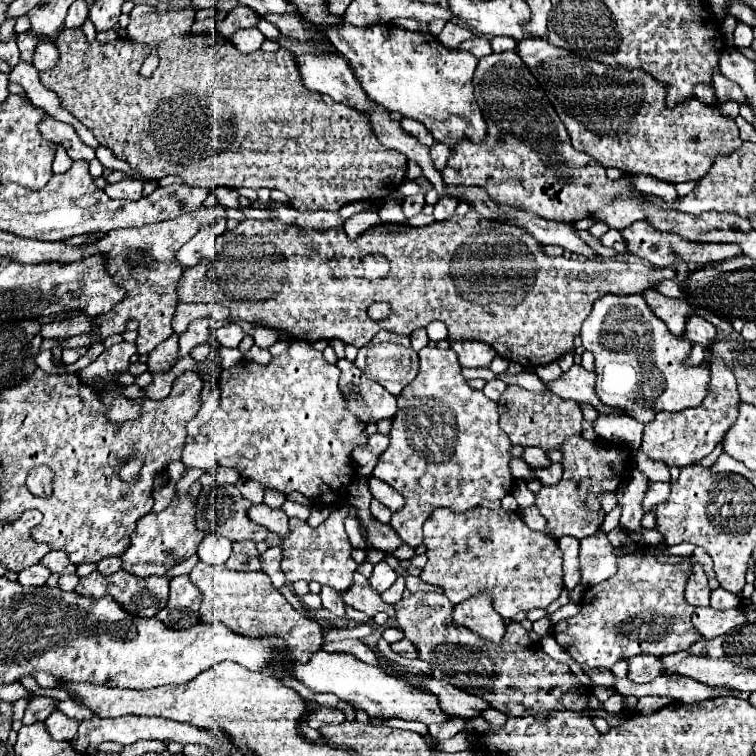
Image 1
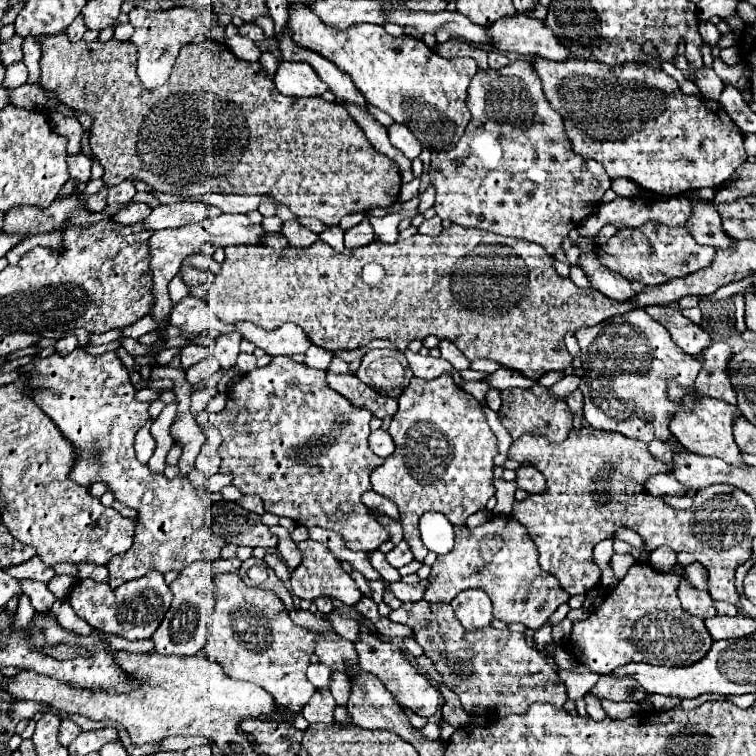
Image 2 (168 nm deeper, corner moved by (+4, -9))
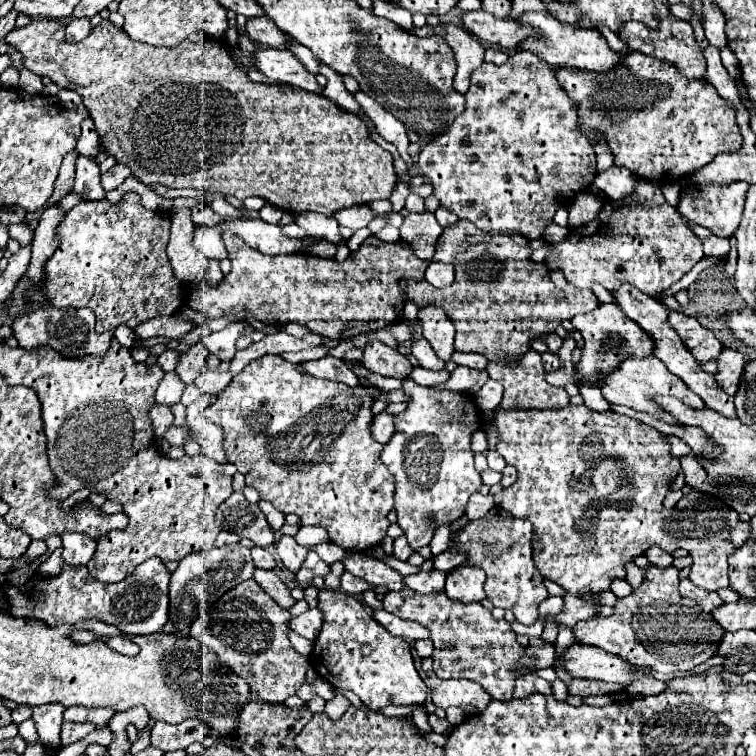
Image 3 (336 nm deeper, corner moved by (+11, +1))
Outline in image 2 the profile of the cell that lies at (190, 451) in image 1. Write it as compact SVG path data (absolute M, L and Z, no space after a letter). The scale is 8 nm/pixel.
M201 427L205 433L205 443L197 455L195 467L205 473L207 477L213 477L215 473L219 473L219 465L221 465L221 457L219 457L219 445L221 445L221 435L215 427Z

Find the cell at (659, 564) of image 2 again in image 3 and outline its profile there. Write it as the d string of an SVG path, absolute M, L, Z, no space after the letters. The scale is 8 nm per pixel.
M650 547L644 555L646 555L648 561L650 561L652 565L656 565L656 567L668 567L668 565L672 565L672 561L674 561L674 557L672 557L670 553L666 553L664 549L660 549L660 547Z

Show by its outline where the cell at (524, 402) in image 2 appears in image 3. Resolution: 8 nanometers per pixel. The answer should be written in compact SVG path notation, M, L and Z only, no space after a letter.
M536 351L528 353L528 357L520 361L520 365L500 365L500 363L490 361L486 371L492 379L496 379L504 387L500 409L510 411L510 409L564 409L568 407L568 393L564 391L564 387L552 387L546 383L544 379L546 373L542 369L540 353Z

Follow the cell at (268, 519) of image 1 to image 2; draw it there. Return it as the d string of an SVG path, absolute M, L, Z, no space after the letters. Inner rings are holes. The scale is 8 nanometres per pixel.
M277 529L275 533L279 535L279 555L281 555L281 559L289 565L289 569L299 567L301 555L299 555L299 549L297 549L297 545L293 543L291 535L285 533L285 529ZM281 531L283 531L283 533L281 533Z

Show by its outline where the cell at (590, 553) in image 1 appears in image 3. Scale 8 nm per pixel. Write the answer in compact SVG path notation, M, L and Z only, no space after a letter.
M626 563L626 577L628 577L628 583L632 585L632 587L638 587L640 583L642 583L642 569L640 567L636 567L634 563Z

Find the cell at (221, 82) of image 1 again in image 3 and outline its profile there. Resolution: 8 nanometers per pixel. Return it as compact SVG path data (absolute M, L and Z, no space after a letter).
M32 19L28 25L24 25L20 29L12 29L8 33L8 43L14 45L24 55L26 69L30 69L32 73L36 73L40 77L48 77L52 83L56 83L62 89L76 91L84 99L84 105L88 107L90 117L94 119L94 125L96 125L96 131L98 131L98 137L100 137L100 147L102 147L104 155L114 157L116 163L130 167L132 175L136 179L140 179L142 183L162 183L166 187L192 187L192 189L200 189L200 191L214 191L214 193L234 195L240 201L246 199L246 197L258 195L258 197L266 199L268 203L272 203L274 207L284 209L286 213L292 211L294 215L298 215L298 213L304 213L304 211L314 211L314 213L322 213L322 215L334 215L336 211L340 211L344 207L366 205L366 203L376 201L376 199L388 199L396 181L398 181L398 175L396 175L394 165L392 165L392 155L386 149L382 149L376 141L370 139L368 127L360 117L344 111L342 107L338 107L336 103L332 103L324 95L308 93L300 87L252 83L248 79L246 69L240 67L234 61L232 49L220 39L216 41L216 39L210 37L210 39L200 39L196 43L186 39L172 49L156 49L152 45L132 41L122 27L116 27L114 23L110 23L106 19L100 25L96 25L84 41L68 43L64 39L64 25L60 21Z

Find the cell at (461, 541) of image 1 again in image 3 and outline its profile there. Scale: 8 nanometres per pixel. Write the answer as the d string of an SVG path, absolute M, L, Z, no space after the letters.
M494 507L482 519L468 521L466 527L456 531L450 537L448 551L466 553L464 565L476 565L486 573L484 591L494 607L510 609L522 625L532 625L538 619L538 605L548 599L548 589L532 561L532 525L528 521Z

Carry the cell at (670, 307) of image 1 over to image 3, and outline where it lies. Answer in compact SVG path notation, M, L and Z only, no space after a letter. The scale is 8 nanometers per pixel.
M668 311L668 321L678 333L678 337L684 341L688 351L694 355L694 359L710 361L718 357L722 343L710 329L702 327L694 317L688 317L680 311Z

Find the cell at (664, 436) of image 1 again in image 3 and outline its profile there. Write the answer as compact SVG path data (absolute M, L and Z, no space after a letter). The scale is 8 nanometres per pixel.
M724 347L720 351L720 357L716 361L719 372L714 376L717 383L728 395L734 395L738 389L738 381L740 381L740 373L744 369L744 361L746 361L746 357L740 351L734 351L730 347Z

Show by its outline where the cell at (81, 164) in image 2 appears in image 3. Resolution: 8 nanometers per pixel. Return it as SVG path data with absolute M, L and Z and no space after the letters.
M78 157L76 159L76 183L74 183L74 193L84 195L86 201L98 201L104 199L104 189L100 185L100 171L98 163L88 157Z

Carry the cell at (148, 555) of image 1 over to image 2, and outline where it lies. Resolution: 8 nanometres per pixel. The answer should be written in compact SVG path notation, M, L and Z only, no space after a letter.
M77 347L65 357L53 353L45 359L33 359L29 365L19 367L19 373L29 375L27 393L33 395L35 403L53 419L75 449L75 463L69 479L83 487L103 481L115 495L123 497L127 507L137 511L133 547L123 555L111 557L111 563L107 563L107 583L111 589L145 577L151 571L183 571L195 561L219 559L225 541L207 527L205 517L209 507L223 497L221 493L195 489L189 477L177 475L175 479L167 479L137 461L133 441L149 419L149 403L135 399L129 369L117 353L91 355Z

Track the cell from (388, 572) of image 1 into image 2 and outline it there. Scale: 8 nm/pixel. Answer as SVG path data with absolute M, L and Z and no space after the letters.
M403 581L389 583L393 595L401 601L421 601L425 595L425 585L407 585Z

